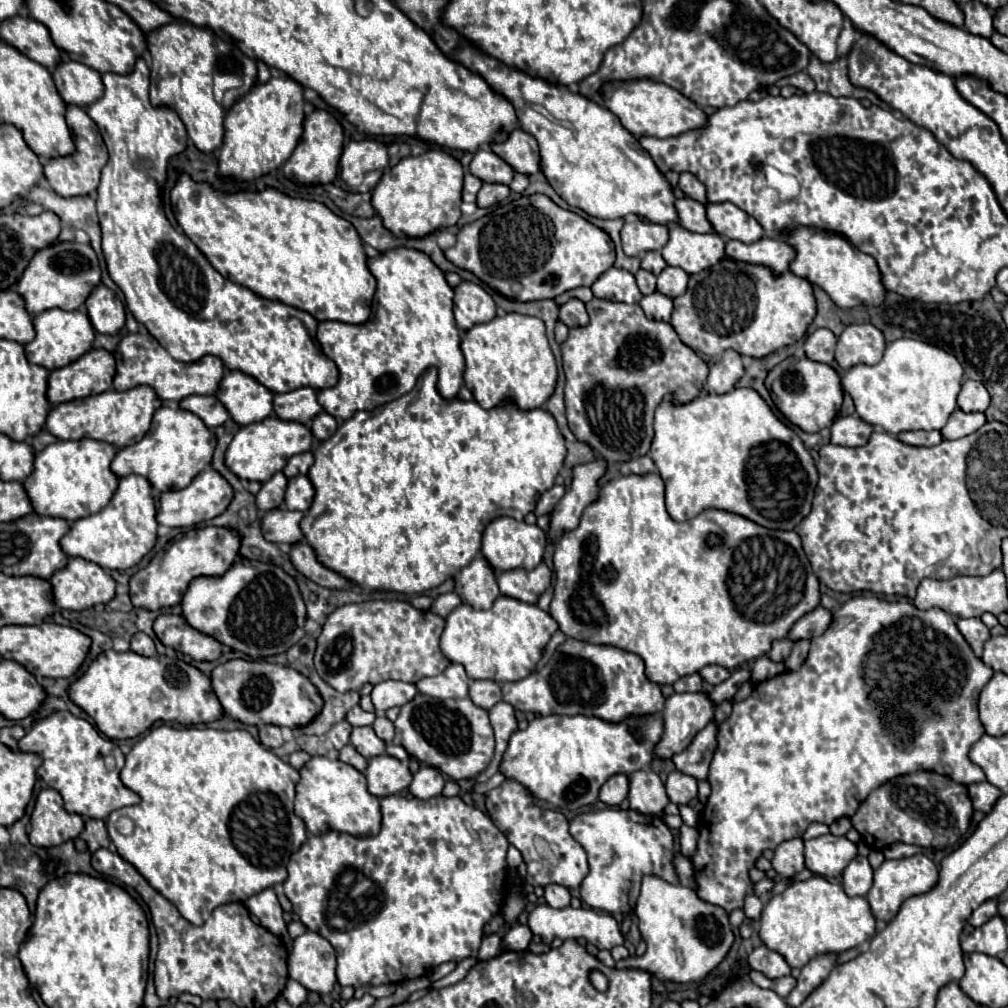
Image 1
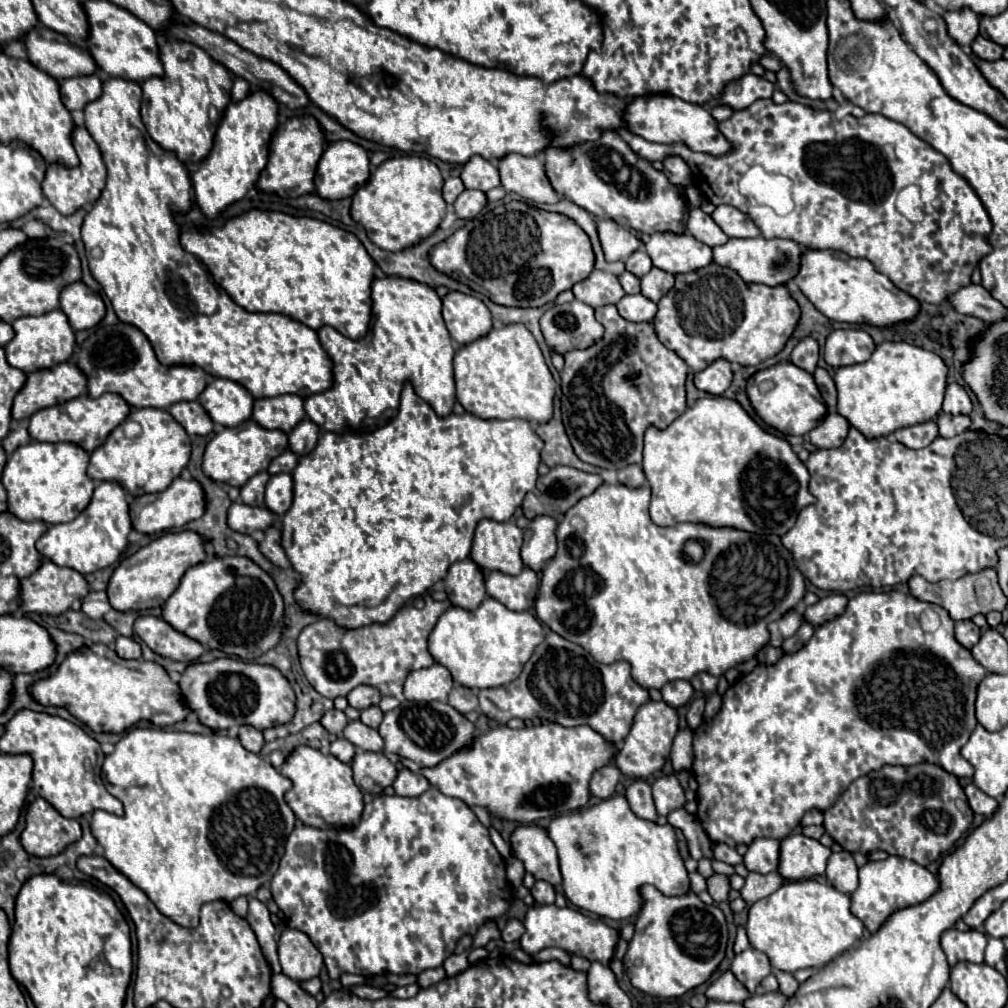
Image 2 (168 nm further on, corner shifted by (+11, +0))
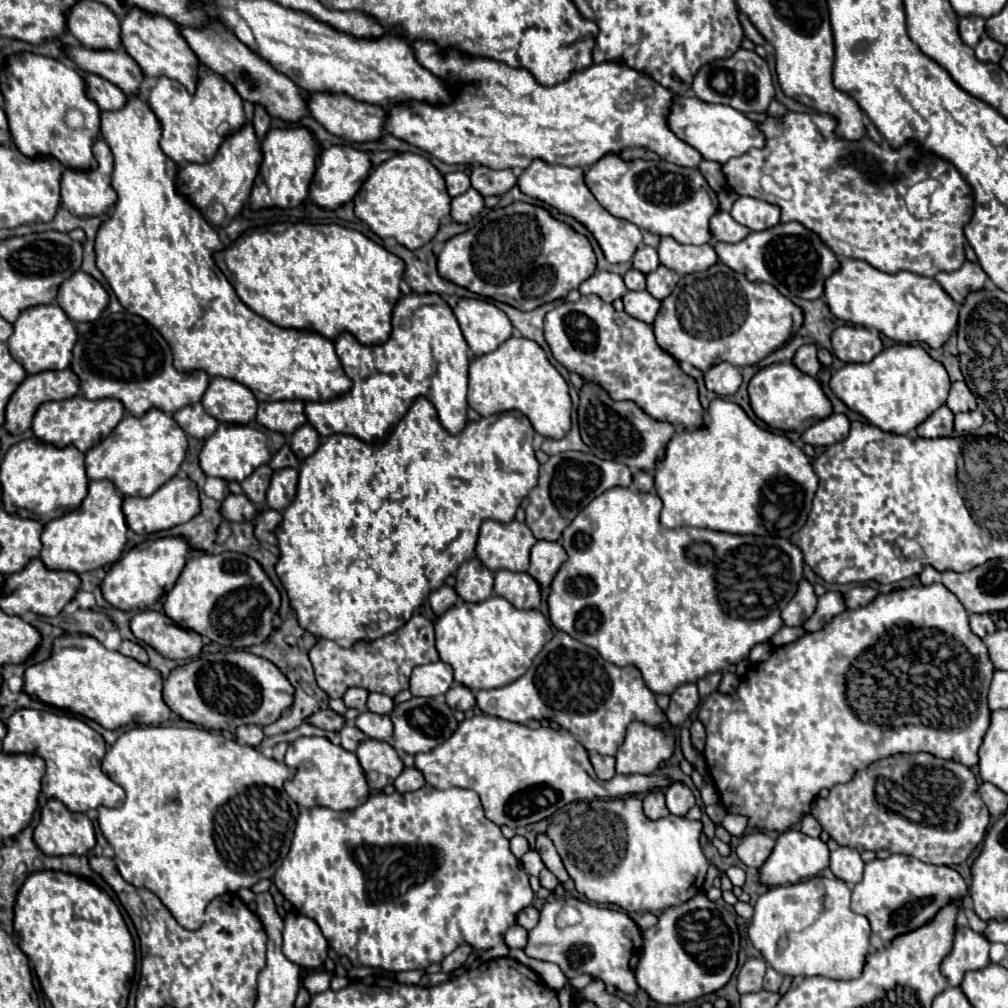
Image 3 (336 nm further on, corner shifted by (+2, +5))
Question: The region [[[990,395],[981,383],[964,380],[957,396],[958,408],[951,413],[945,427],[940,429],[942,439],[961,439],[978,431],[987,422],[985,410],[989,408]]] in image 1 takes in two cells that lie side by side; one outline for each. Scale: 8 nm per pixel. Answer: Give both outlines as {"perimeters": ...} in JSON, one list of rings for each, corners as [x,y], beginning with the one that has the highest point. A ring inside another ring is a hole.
{"perimeters":[[[[964,380],[961,392],[957,396],[958,409],[965,413],[985,412],[990,405],[990,395],[981,383]]],[[[956,408],[945,427],[940,429],[942,439],[961,439],[978,431],[987,422],[984,412],[965,413],[962,409]]]]}

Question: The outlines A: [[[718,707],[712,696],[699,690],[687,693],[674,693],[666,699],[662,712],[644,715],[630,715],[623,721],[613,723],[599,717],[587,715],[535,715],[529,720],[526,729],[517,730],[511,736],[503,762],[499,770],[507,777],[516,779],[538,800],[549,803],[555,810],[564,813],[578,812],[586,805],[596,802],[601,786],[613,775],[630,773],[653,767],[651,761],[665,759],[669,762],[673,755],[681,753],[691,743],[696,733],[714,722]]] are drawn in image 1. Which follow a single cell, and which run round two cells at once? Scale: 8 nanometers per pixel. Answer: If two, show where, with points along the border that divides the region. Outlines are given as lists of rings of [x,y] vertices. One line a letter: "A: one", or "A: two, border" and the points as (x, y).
A: two, border (662, 712), (663, 734), (654, 747), (656, 758)

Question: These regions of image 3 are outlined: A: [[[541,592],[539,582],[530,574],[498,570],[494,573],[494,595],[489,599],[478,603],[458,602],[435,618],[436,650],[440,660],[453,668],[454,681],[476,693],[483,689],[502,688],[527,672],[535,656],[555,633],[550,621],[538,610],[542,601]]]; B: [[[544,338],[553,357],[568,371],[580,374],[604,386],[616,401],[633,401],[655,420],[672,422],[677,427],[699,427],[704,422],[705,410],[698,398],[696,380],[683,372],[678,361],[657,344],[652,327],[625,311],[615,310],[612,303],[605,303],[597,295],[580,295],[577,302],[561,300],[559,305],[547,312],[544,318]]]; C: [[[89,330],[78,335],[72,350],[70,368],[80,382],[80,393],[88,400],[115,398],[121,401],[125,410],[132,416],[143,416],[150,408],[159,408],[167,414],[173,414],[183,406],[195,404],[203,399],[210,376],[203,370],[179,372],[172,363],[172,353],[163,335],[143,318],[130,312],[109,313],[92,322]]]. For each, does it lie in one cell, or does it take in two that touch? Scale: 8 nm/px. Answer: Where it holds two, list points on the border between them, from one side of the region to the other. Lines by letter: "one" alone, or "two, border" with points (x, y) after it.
A: two, border (494, 595), (502, 595), (517, 608), (537, 609)
B: one
C: one

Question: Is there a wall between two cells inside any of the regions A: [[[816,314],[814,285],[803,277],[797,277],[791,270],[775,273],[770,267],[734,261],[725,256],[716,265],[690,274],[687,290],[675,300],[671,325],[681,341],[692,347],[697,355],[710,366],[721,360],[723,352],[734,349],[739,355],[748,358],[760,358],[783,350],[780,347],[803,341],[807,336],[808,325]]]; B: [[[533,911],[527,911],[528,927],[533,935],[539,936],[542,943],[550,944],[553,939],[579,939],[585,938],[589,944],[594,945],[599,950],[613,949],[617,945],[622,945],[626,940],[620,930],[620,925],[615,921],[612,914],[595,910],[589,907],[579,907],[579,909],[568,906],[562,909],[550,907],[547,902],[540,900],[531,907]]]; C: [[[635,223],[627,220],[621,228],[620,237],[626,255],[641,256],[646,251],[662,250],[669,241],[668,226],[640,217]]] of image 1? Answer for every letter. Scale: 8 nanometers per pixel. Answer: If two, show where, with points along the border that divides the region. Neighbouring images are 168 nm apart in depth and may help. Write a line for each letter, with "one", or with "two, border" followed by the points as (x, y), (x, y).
A: one
B: one
C: one

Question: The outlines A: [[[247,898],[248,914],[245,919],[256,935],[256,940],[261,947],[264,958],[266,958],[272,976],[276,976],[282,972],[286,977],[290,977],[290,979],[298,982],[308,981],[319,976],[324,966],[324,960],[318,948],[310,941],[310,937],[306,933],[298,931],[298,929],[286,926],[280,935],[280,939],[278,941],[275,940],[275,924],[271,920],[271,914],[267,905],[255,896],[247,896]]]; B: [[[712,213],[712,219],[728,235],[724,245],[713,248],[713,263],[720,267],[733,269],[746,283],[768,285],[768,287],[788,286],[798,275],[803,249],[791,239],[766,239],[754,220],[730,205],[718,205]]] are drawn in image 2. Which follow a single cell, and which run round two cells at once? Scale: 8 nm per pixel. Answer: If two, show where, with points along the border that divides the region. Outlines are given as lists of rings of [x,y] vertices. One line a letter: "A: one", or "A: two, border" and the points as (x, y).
A: two, border (277, 941), (276, 954), (281, 971)
B: two, border (760, 236), (744, 238), (729, 238)

